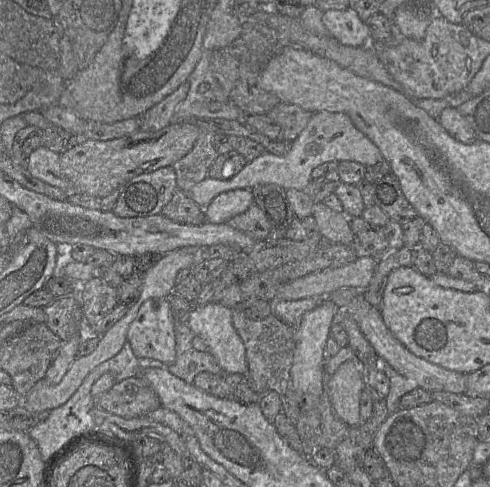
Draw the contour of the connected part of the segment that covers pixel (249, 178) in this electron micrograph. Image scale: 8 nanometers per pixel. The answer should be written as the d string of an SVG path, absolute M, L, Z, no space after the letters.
M340 112L313 113L300 135L290 143L287 153L278 156L264 152L254 160L247 162L244 168L230 179L205 178L188 192L189 196L201 208L206 208L219 194L236 189L249 189L260 184L275 184L285 190L305 190L312 180L313 169L326 162L355 161L365 166L374 165L382 159L379 148L360 130L351 118Z

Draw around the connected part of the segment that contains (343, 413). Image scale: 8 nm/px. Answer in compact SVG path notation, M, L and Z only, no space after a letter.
M346 361L332 376L327 376L327 391L336 415L348 426L357 427L361 421L360 396L366 386L363 364Z

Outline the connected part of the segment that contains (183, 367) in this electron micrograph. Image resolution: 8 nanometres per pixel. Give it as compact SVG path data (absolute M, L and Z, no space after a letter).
M177 321L176 335L176 360L168 365L168 371L188 384L194 382L195 377L202 372L219 375L230 385L236 386L245 375L224 372L215 358L207 351L198 351L193 346L196 337L187 321Z

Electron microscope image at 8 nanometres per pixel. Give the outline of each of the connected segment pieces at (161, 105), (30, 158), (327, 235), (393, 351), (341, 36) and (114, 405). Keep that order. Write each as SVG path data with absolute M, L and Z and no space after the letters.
M184 82L173 93L142 114L139 117L139 130L156 132L167 127L174 121L176 108L186 98L189 88L189 83Z
M41 145L27 156L25 166L33 177L64 190L68 196L78 193L62 173L59 153Z
M324 202L314 203L312 216L315 218L320 235L329 243L353 246L355 235L351 228L350 218L339 213Z
M363 294L357 295L345 308L339 309L341 314L348 314L357 322L362 333L383 362L389 364L402 376L415 381L419 388L429 392L444 391L466 394L467 383L465 374L445 369L410 352L387 328L380 309L371 305Z
M350 7L327 10L323 12L322 21L329 34L343 45L360 47L370 43L368 25Z
M130 377L116 383L95 397L95 405L123 418L143 417L162 406L156 392L141 377Z

